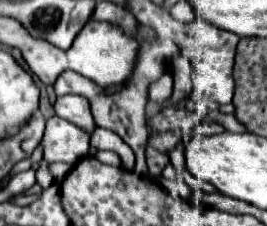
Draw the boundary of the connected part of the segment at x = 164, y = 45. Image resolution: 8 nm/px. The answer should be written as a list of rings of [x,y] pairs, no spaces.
[[[158,38],[158,40],[144,40],[140,42],[140,50],[138,50],[138,58],[136,58],[136,66],[130,74],[130,78],[124,82],[122,90],[108,94],[102,86],[98,86],[96,82],[92,82],[90,78],[78,74],[78,72],[62,72],[54,84],[54,90],[58,96],[62,94],[80,94],[86,96],[90,106],[92,106],[92,116],[96,126],[100,128],[108,128],[112,132],[116,132],[136,154],[136,168],[134,172],[138,176],[150,176],[148,166],[146,166],[146,156],[144,156],[144,146],[148,142],[148,130],[146,130],[146,116],[144,116],[144,108],[148,102],[148,88],[150,84],[154,84],[162,72],[164,72],[164,60],[168,56],[178,54],[178,46],[166,38]]]

